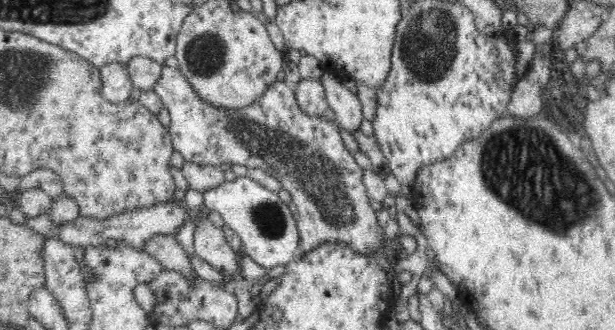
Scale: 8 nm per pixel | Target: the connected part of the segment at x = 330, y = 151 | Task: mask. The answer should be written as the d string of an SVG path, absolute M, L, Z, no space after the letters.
M162 65L160 79L153 85L153 90L160 93L164 99L172 97L174 91L174 113L170 113L174 121L174 133L170 133L173 149L179 151L186 162L198 165L220 166L222 163L245 165L247 168L256 167L273 175L286 191L292 196L297 207L295 217L298 226L300 243L297 256L304 255L314 249L320 242L330 241L336 244L346 244L354 252L360 252L369 257L369 253L383 253L390 260L396 257L390 248L386 232L380 227L376 211L370 206L371 199L367 194L363 171L344 147L337 123L329 122L325 115L310 115L299 108L294 91L286 82L272 82L250 105L240 109L240 112L220 110L208 102L204 102L198 92L188 84L188 78L178 70L178 67Z

